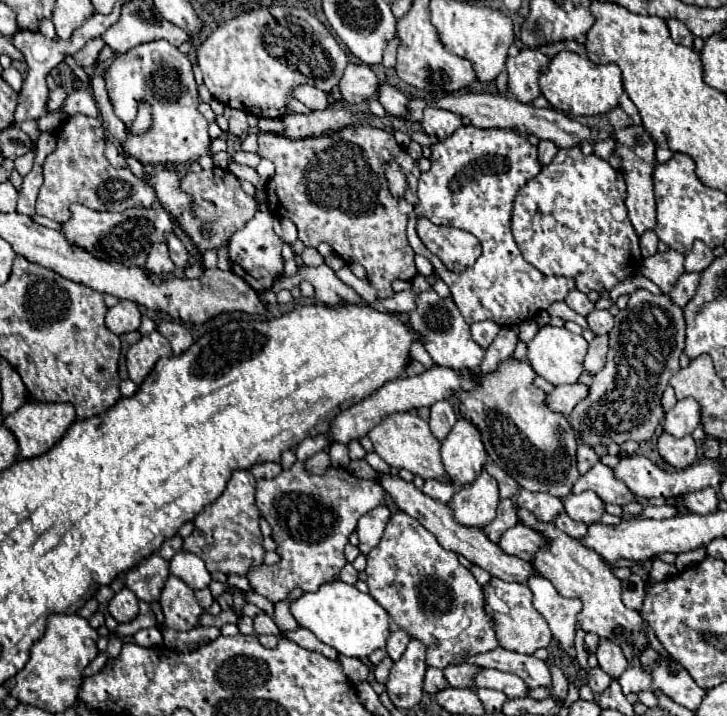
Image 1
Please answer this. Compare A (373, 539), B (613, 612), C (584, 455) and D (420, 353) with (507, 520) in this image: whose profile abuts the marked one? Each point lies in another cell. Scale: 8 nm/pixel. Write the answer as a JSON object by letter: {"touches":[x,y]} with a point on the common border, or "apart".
{"A":"apart","B":{"touches":[518,517]},"C":"apart","D":"apart"}

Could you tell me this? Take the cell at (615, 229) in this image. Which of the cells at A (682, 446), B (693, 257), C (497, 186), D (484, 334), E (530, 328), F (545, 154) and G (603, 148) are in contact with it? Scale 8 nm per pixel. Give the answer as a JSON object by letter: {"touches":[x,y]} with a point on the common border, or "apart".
{"A":"apart","B":"apart","C":{"touches":[517,243]},"D":"apart","E":"apart","F":{"touches":[552,160]},"G":{"touches":[599,157]}}

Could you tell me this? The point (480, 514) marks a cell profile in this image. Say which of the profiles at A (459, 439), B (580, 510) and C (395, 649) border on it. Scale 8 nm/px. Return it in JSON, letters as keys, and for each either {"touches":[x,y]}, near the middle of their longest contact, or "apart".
{"A":{"touches":[470,482]},"B":"apart","C":"apart"}

